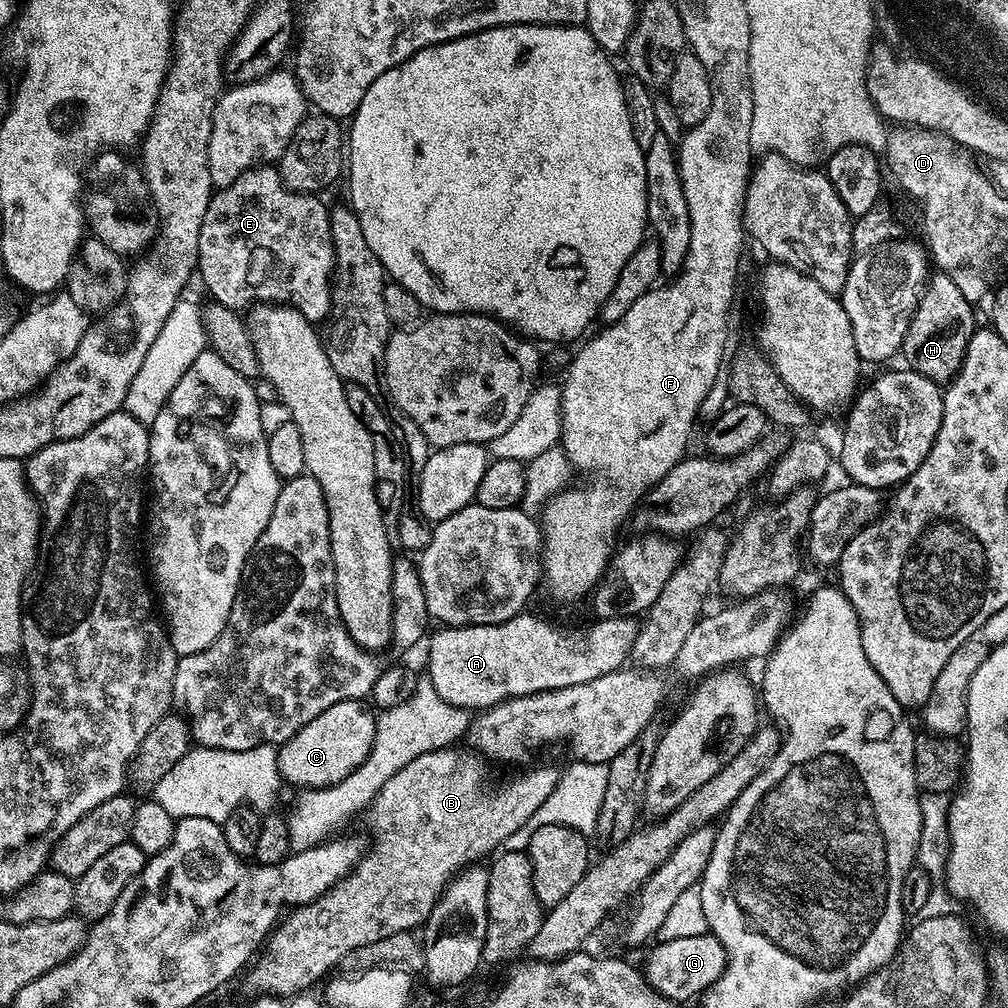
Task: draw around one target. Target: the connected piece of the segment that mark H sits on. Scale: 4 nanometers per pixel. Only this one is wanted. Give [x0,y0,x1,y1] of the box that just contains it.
[902,270,978,386]

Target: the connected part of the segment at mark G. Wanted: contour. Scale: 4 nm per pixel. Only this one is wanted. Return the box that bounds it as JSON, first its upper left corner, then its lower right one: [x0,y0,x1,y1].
[642,934,728,1001]

